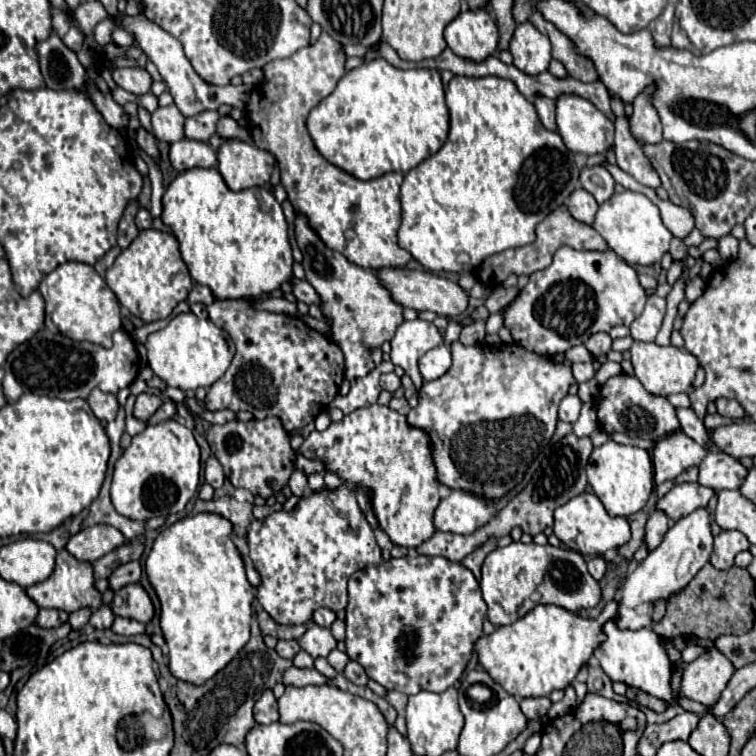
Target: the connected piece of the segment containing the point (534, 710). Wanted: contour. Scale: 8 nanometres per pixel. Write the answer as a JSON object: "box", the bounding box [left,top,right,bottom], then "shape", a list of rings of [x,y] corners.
{"box":[521,698,551,720],"shape":[[[523,698],[521,700],[521,710],[527,716],[527,720],[537,720],[547,714],[551,706],[549,698]]]}

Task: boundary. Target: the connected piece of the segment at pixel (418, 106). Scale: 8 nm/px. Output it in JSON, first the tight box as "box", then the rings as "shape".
{"box":[307,58,449,180],"shape":[[[375,58],[349,70],[337,82],[335,90],[311,110],[307,128],[317,150],[359,180],[387,172],[405,174],[433,156],[447,140],[449,110],[441,76],[433,68],[399,70]]]}

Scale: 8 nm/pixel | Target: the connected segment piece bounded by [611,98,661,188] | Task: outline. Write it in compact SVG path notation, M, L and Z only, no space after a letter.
M611 98L611 110L615 116L615 156L617 166L631 174L639 184L649 188L659 188L661 178L653 170L651 162L643 154L643 148L637 144L637 140L629 132L629 122L623 110L623 102L619 98Z

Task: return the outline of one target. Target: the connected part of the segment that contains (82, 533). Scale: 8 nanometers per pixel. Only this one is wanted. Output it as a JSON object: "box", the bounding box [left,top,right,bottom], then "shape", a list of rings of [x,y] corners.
{"box":[65,524,125,562],"shape":[[[95,524],[95,526],[87,526],[79,530],[77,534],[73,534],[65,548],[77,560],[95,562],[97,558],[115,550],[123,542],[125,542],[125,536],[117,528],[107,526],[107,524]]]}

